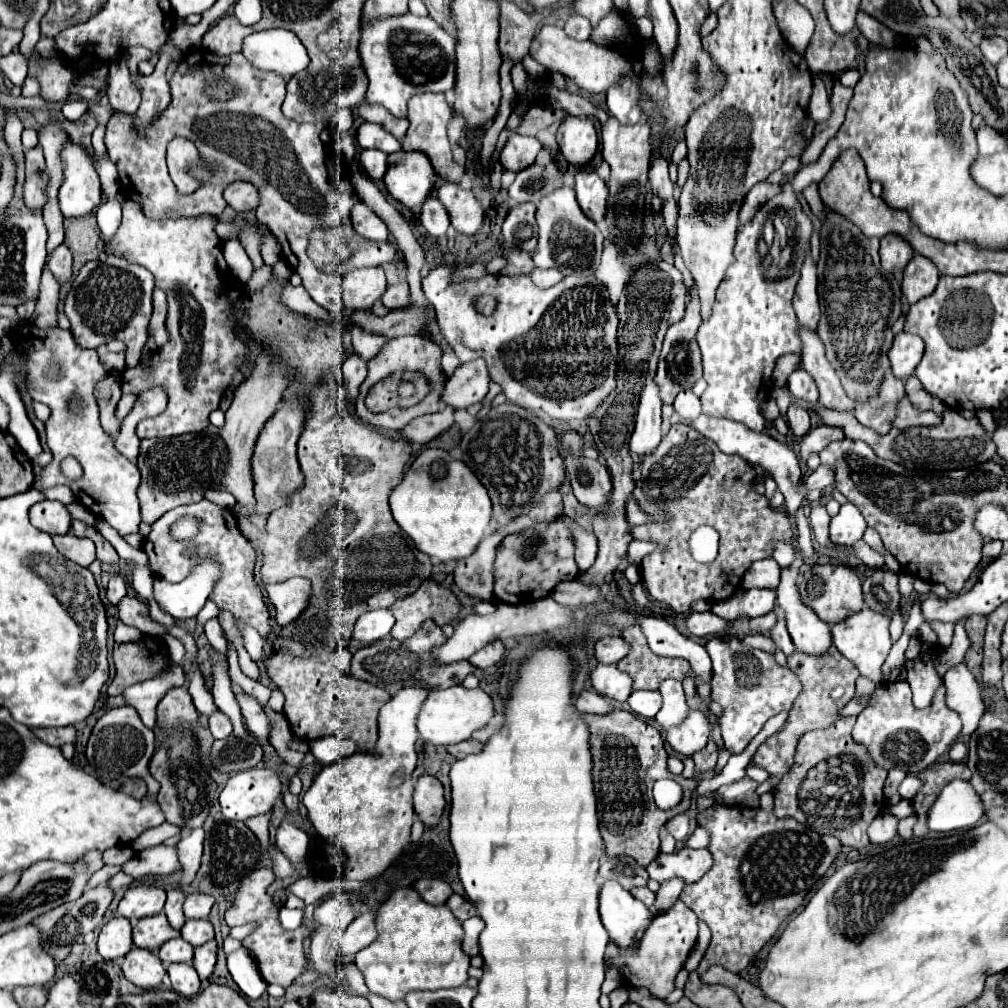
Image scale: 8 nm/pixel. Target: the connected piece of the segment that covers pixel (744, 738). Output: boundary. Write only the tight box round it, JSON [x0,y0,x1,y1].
[706,636,802,754]

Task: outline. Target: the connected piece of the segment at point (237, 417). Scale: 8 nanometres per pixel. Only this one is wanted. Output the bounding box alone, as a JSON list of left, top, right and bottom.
[138,350,290,524]

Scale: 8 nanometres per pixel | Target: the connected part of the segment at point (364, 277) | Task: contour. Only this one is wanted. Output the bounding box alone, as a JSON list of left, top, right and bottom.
[342,266,386,312]

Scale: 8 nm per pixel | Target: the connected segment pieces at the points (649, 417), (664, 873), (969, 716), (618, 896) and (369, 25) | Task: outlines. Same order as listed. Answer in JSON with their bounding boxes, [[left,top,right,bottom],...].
[[630,382,662,456],[646,848,714,884],[944,662,984,736],[600,880,654,948],[358,12,456,118]]

